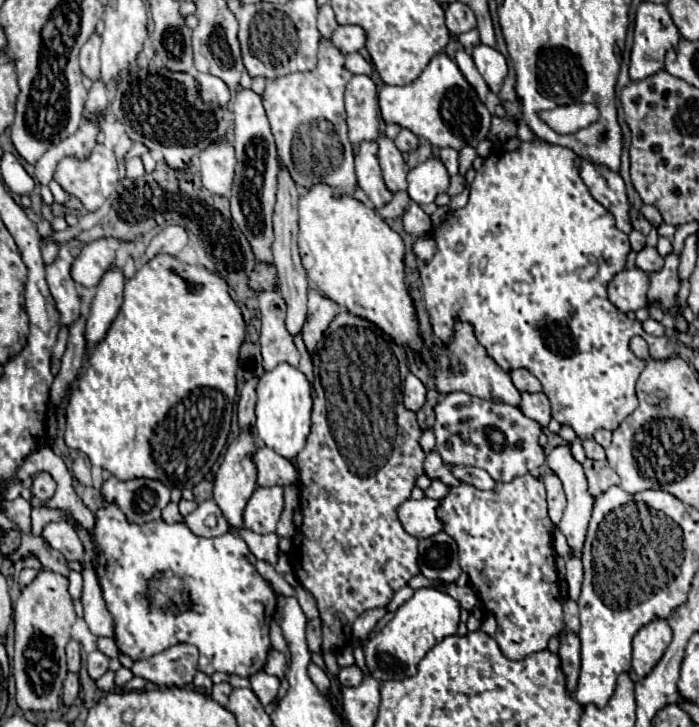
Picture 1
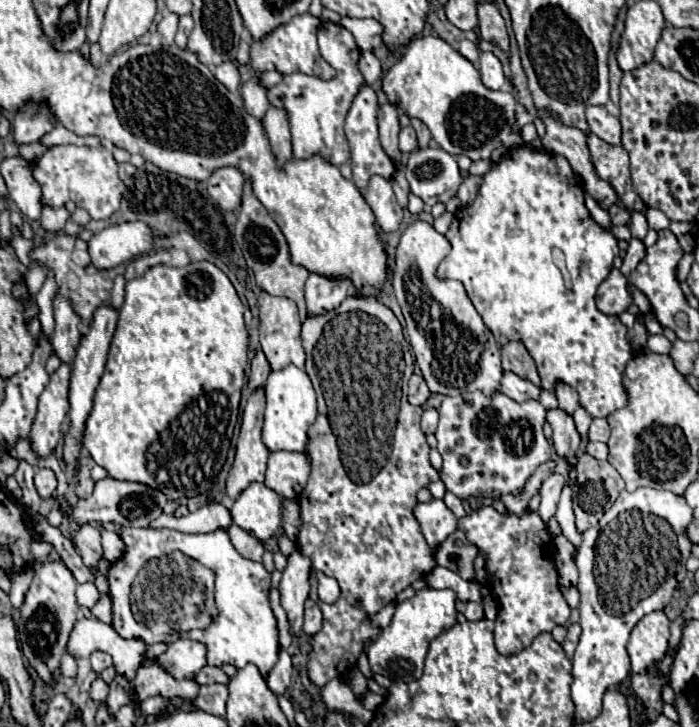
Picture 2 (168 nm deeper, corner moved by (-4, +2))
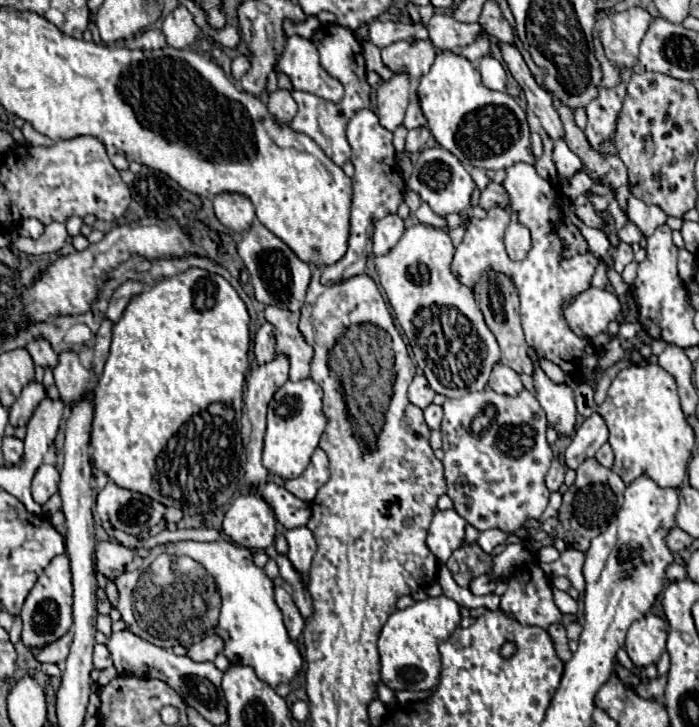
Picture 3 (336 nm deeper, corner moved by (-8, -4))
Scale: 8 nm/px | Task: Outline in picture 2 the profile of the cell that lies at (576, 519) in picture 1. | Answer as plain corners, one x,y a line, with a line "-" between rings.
549,410
547,412
547,420
553,428
553,436
551,436
551,442
555,446
555,452
557,456
561,456
567,464
569,464
569,472
567,472
567,484
571,488
577,486
577,454
579,454
579,444
581,444
581,438
579,438
579,432
575,430
575,424
573,424
573,418
569,414
565,414
563,410

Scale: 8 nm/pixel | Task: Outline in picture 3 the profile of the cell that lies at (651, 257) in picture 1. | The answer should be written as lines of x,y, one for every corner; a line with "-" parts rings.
619,242
617,244
617,250
615,250
615,254
613,254
613,266
615,266
615,270
617,272
623,272
623,266
627,266
629,262
633,260
633,250
631,250
631,246
629,244
625,244
625,242

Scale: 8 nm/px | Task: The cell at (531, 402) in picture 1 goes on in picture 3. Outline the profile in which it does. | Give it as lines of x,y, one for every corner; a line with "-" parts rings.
497,362
491,370
491,376
489,376
489,388
493,388
495,392
499,394
509,394
509,396
515,396
515,392
519,392
519,388
523,388
521,380
519,380
519,374
515,370
511,370
509,366

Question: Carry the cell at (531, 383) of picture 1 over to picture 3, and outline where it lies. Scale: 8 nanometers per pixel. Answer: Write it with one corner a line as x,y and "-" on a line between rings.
489,268
479,278
477,286
473,288
473,294
485,316
489,330
493,332
493,336
497,338
497,344
501,348
501,364
507,364
515,372
531,374
531,360
527,360
527,342
523,338
523,330
521,330
521,322
519,322
519,296
517,296
517,288
515,288
513,280
507,274
495,272

